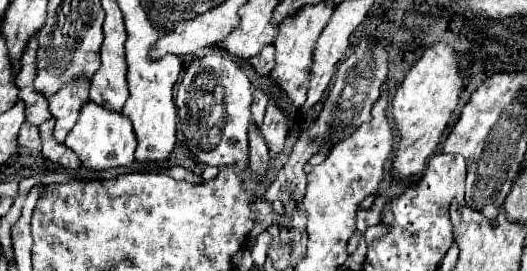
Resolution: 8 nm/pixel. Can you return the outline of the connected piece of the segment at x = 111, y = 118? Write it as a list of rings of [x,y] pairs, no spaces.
[[[90,102],[84,104],[78,124],[70,130],[64,144],[70,150],[74,150],[74,154],[80,158],[84,168],[94,172],[122,168],[134,162],[136,140],[134,140],[134,130],[130,128],[130,122],[118,112],[106,112],[106,108],[98,108],[98,104],[90,104]]]

